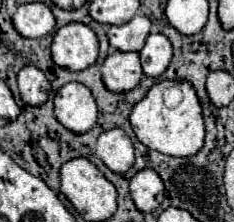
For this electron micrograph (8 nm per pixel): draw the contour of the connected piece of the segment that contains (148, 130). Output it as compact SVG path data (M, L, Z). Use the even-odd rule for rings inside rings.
M163 80L163 82L153 84L147 90L145 98L139 100L137 104L133 104L129 122L131 122L131 128L133 128L135 136L139 138L139 142L143 142L147 148L153 148L167 156L189 156L189 154L195 154L203 146L203 138L205 138L203 112L201 112L197 92L187 80L175 80L175 82ZM169 86L179 86L183 90L183 100L175 108L167 108L163 104L163 90Z

